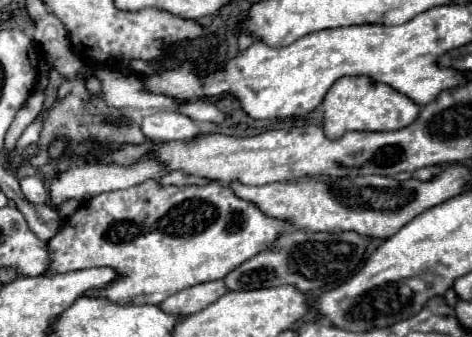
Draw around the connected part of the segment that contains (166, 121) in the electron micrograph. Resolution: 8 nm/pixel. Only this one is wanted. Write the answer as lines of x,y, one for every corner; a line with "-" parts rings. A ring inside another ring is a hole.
159,111
143,119
141,125
147,139
155,143
187,141
199,135
199,125
179,111

